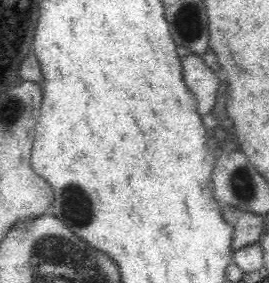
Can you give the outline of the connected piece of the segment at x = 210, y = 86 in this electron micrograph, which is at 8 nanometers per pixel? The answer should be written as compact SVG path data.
M195 52L181 58L182 74L188 90L197 102L197 111L201 116L210 114L216 104L220 78L206 66L204 59Z

